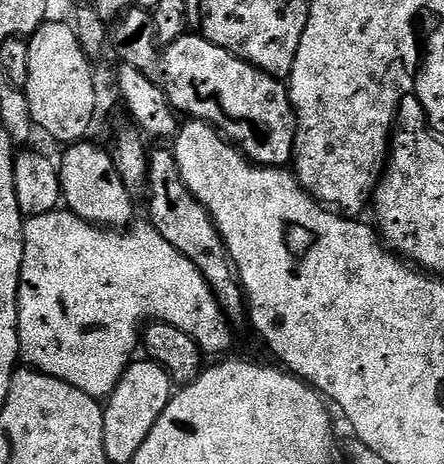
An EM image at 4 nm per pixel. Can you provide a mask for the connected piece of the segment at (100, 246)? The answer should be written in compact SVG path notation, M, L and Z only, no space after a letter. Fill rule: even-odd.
M65 208L26 221L21 283L17 293L17 331L21 358L26 367L61 378L79 388L79 392L105 400L134 361L133 353L139 350L143 327L150 322L166 322L179 328L179 332L187 332L205 356L221 354L232 348L230 319L215 300L203 272L199 272L183 252L175 252L154 226L137 225L118 232L84 222L78 214L71 214Z

